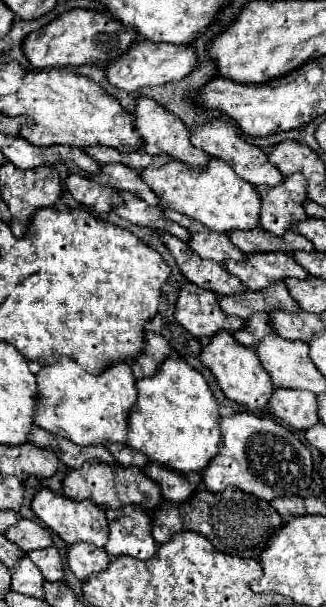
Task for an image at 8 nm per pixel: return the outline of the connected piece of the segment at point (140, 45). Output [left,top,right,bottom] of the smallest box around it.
[107,40,199,92]

